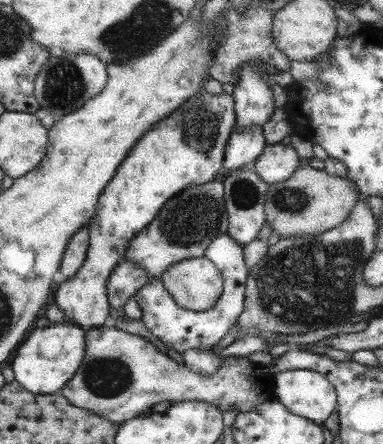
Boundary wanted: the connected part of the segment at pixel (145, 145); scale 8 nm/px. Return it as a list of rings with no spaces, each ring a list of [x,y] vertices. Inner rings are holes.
[[[202,90],[194,94],[192,98],[188,98],[168,118],[164,118],[164,122],[154,124],[135,142],[127,157],[120,162],[115,176],[107,182],[106,188],[100,193],[95,216],[91,218],[87,226],[88,246],[82,266],[69,279],[59,281],[57,285],[54,302],[62,311],[66,321],[76,324],[84,331],[109,323],[110,303],[107,301],[107,280],[115,266],[123,260],[123,254],[132,238],[154,220],[156,213],[163,208],[170,197],[174,197],[188,185],[201,185],[220,178],[223,169],[223,152],[227,146],[227,140],[235,132],[235,121],[232,95],[207,94]]]

